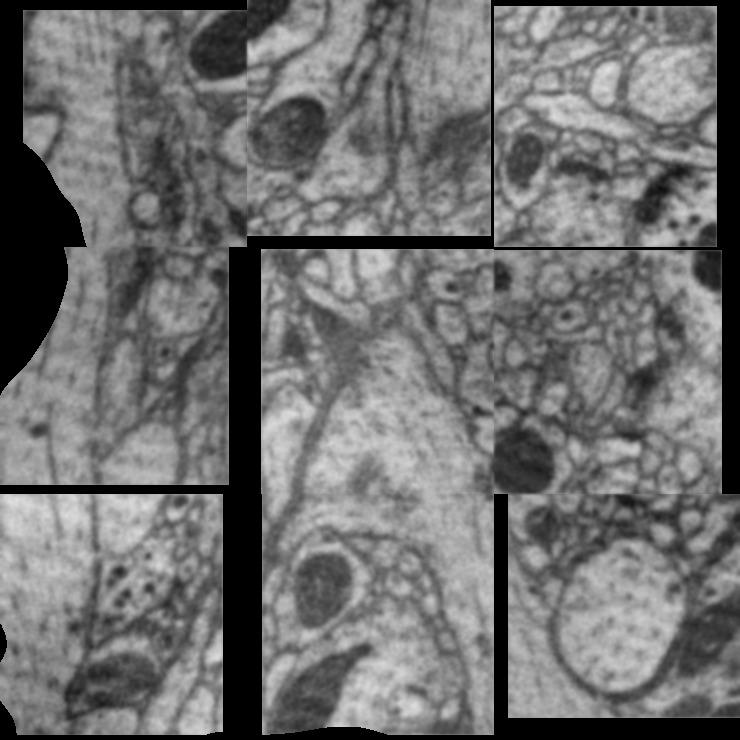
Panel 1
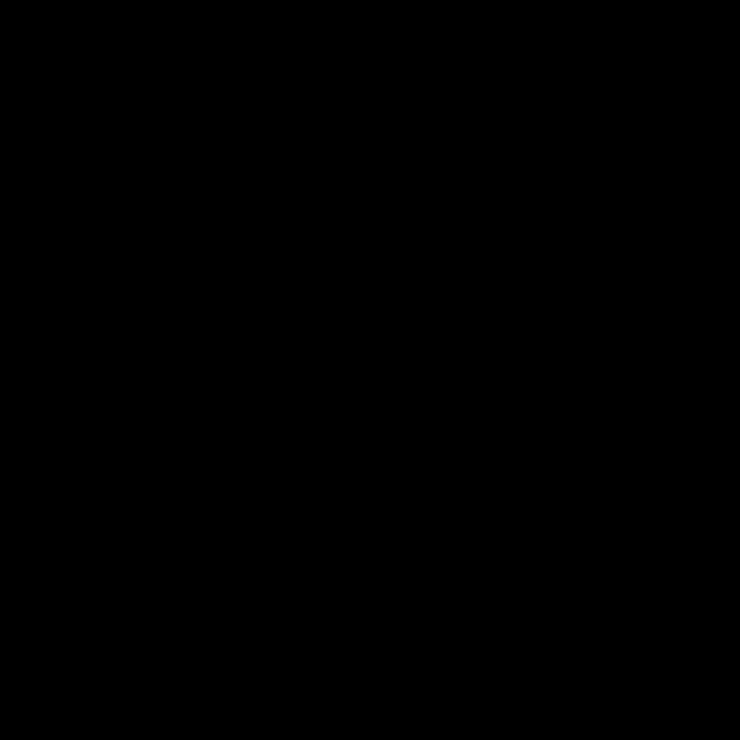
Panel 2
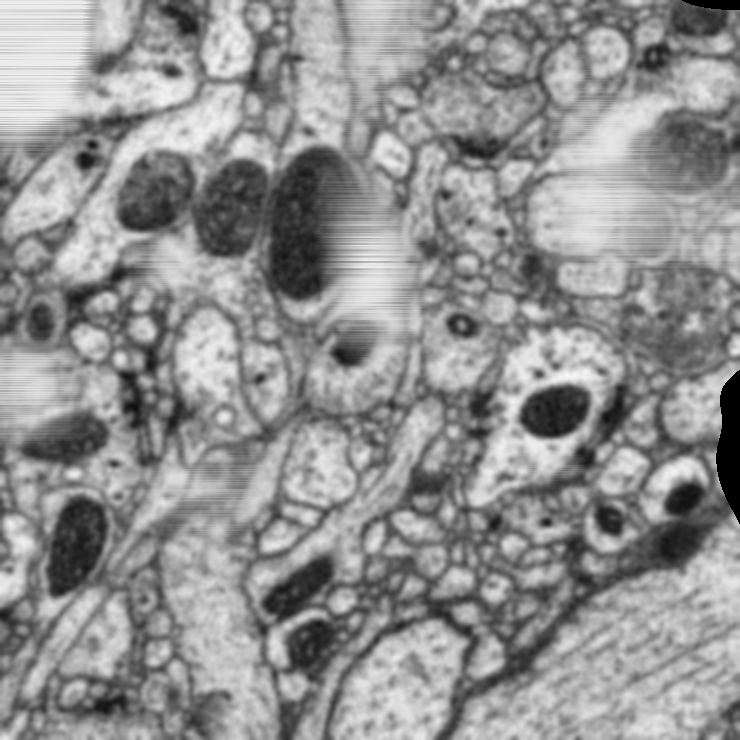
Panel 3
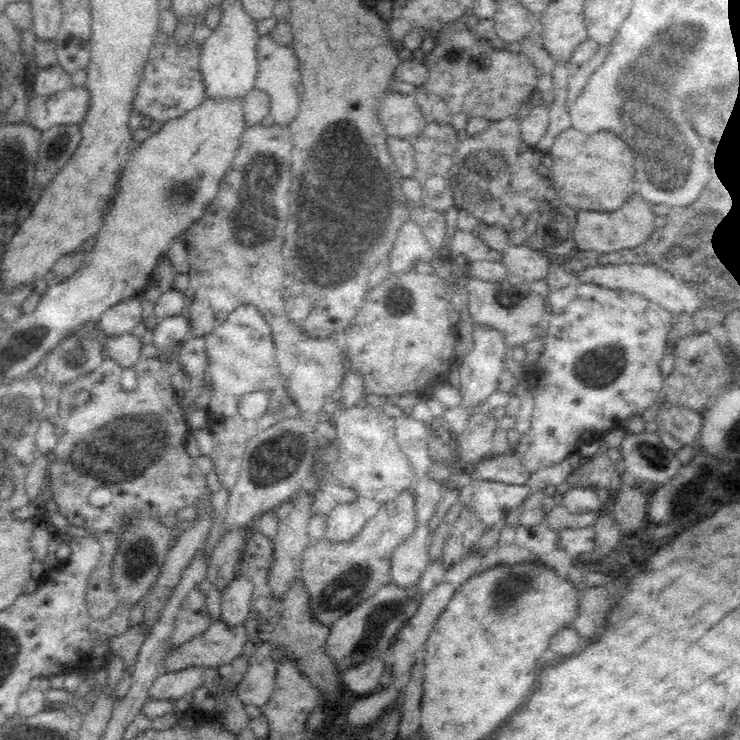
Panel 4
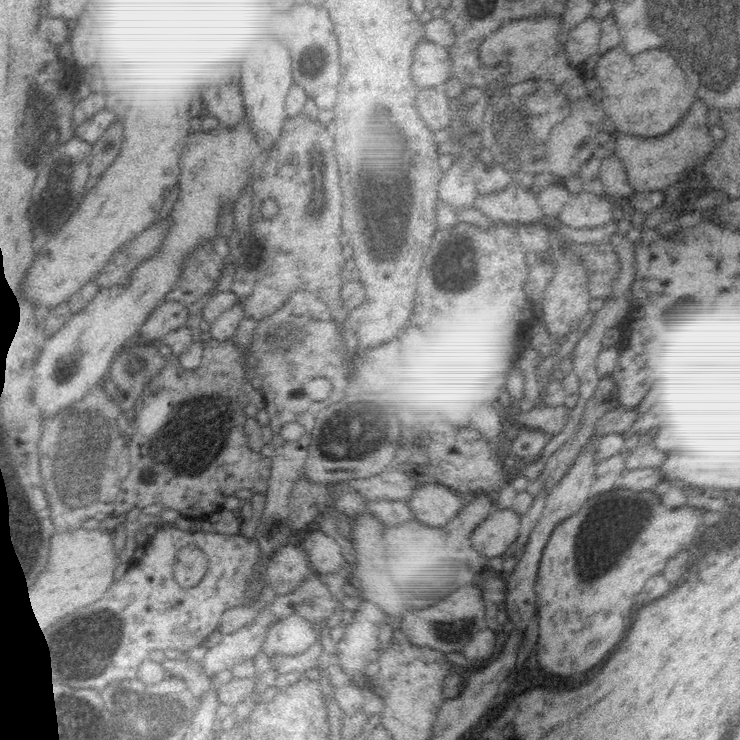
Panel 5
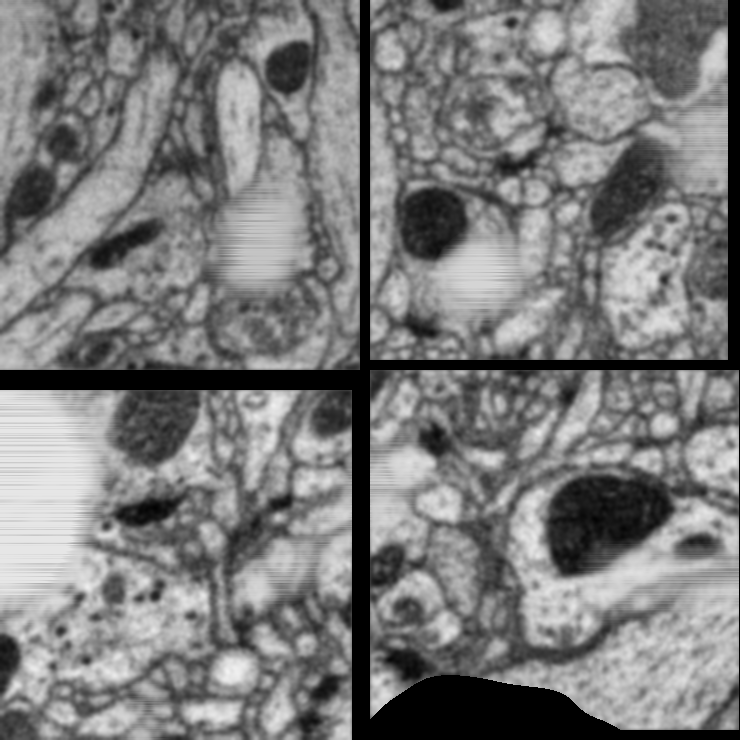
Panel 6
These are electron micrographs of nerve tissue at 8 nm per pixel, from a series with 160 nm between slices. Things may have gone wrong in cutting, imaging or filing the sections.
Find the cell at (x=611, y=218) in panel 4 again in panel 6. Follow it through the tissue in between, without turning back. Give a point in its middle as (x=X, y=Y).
(x=584, y=162)

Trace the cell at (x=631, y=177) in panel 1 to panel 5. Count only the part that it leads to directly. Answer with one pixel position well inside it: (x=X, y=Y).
(x=583, y=210)

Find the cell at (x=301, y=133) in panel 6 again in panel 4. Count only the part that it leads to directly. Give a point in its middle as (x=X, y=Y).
(x=280, y=76)

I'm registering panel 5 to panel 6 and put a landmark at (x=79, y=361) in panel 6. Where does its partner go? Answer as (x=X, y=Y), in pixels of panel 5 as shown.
(x=115, y=391)

